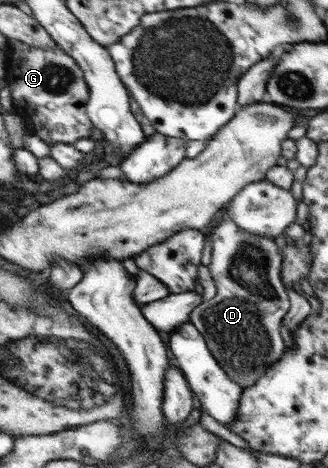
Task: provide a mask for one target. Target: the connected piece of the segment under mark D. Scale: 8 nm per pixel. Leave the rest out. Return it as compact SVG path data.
M228 216L220 221L218 227L208 232L207 239L210 239L213 244L213 257L208 268L217 288L217 294L213 299L204 301L200 306L197 306L192 311L190 321L192 324L196 325L198 330L201 330L204 338L207 338L209 349L212 351L212 354L215 355L215 358L219 360L220 366L227 371L227 375L234 382L238 382L240 386L246 389L249 386L254 386L260 378L267 374L268 369L270 369L270 367L272 367L276 362L279 362L284 357L284 353L286 353L288 349L286 347L286 342L284 342L284 338L282 338L282 332L278 331L278 328L282 328L284 317L287 316L291 310L291 299L289 298L287 287L283 281L283 253L280 253L280 250L278 250L278 243L274 242L274 239L271 236L250 234L240 229L240 227L238 227L234 221L230 220Z

